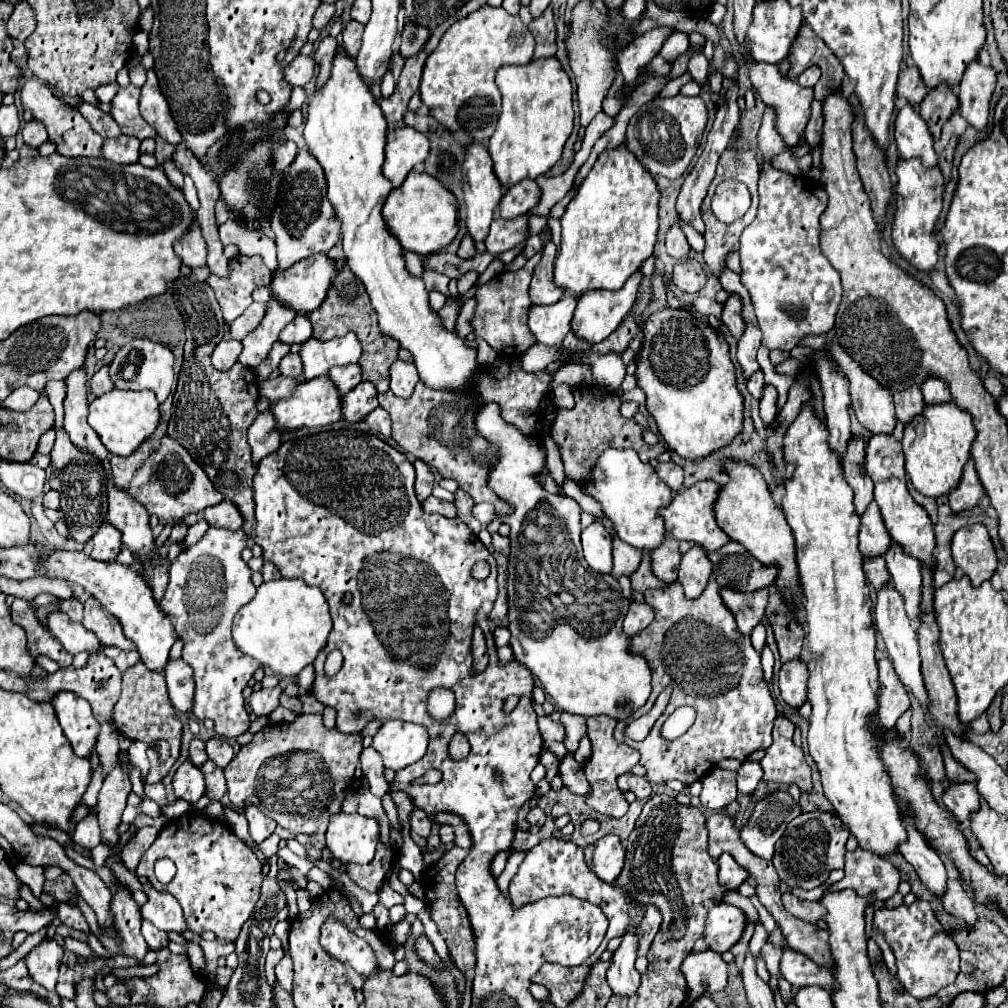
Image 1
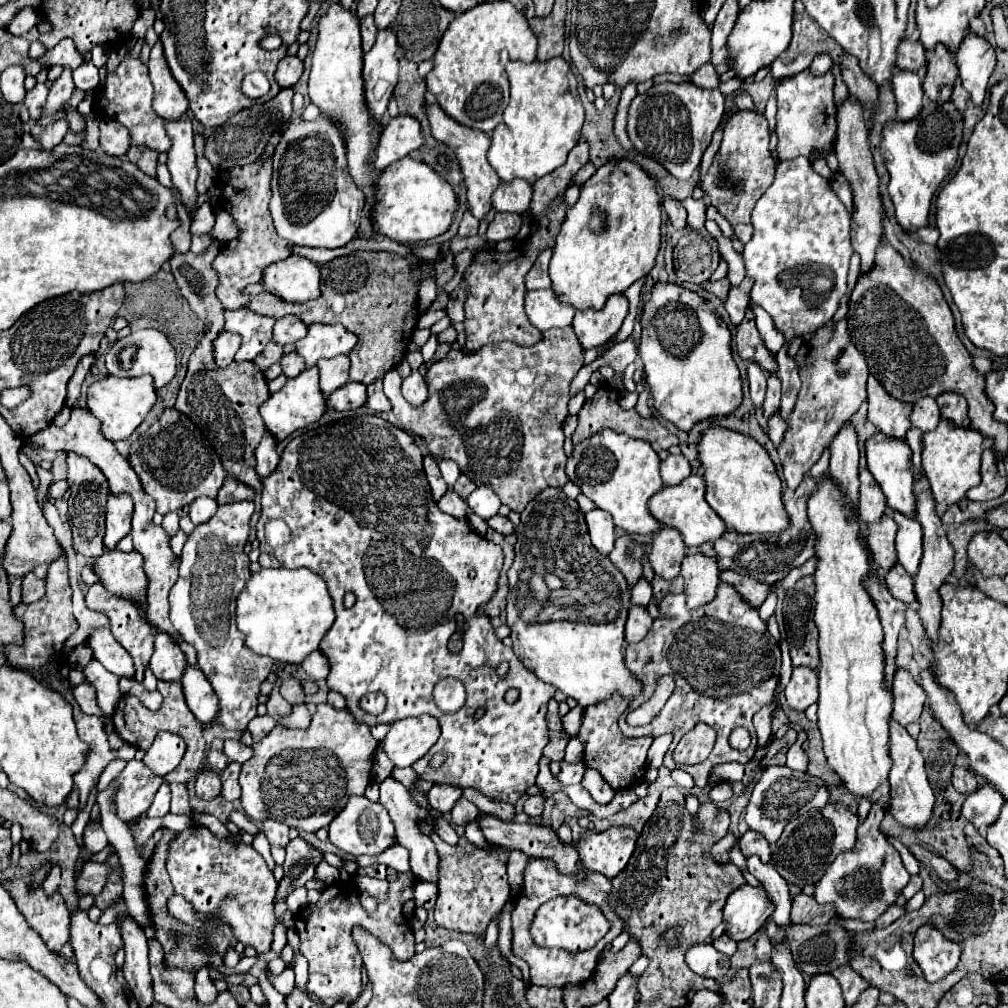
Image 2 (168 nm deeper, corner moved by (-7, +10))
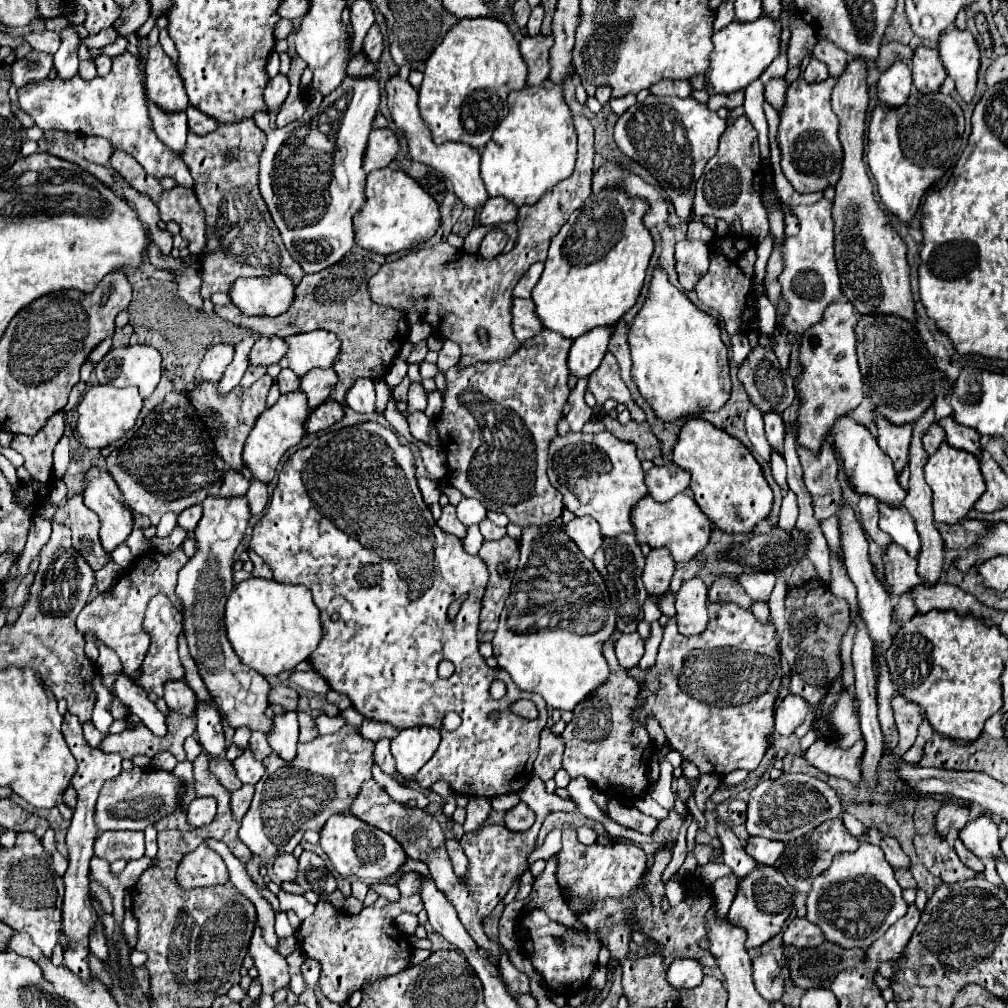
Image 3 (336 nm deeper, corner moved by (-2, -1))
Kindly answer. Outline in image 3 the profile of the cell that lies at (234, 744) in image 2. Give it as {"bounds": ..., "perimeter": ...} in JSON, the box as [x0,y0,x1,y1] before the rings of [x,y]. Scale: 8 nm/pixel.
{"bounds":[232,750,266,784],"perimeter":[[[246,750],[242,756],[238,756],[232,764],[234,764],[242,784],[256,784],[266,772],[264,764],[260,760],[256,760],[250,750]]]}

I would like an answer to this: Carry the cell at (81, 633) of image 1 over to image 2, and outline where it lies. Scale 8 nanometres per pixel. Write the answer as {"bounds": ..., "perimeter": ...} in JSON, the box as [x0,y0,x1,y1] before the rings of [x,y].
{"bounds":[87,627,135,677],"perimeter":[[[107,627],[93,629],[87,637],[87,645],[95,653],[95,659],[117,677],[131,677],[135,673],[131,655],[115,641]]]}

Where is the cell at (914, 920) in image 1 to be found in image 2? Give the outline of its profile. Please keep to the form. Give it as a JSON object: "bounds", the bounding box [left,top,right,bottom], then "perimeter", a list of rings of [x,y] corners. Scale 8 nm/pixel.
{"bounds":[913,925,961,983],"perimeter":[[[921,925],[915,933],[913,961],[923,971],[925,981],[935,983],[949,975],[961,959],[961,943],[949,941],[933,925]]]}

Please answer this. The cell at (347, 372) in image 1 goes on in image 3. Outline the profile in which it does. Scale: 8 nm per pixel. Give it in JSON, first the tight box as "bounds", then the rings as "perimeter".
{"bounds":[300,368,336,410],"perimeter":[[[332,368],[328,370],[312,370],[304,378],[300,378],[300,392],[306,394],[308,408],[314,410],[322,402],[328,400],[332,388],[336,384],[336,372]]]}

